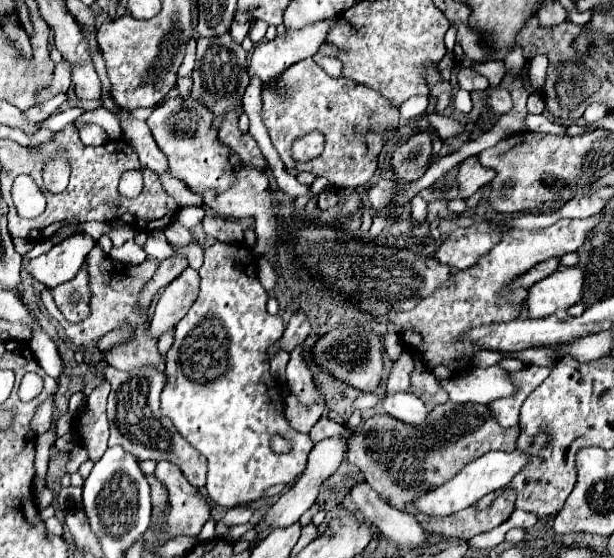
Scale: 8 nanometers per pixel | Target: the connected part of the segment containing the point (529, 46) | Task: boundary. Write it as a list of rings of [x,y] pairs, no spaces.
[[[530,17],[526,21],[526,27],[518,33],[516,45],[524,47],[524,57],[532,57],[536,53],[546,53],[549,59],[549,66],[546,72],[546,85],[544,85],[544,99],[546,99],[546,107],[552,115],[558,115],[558,107],[562,107],[557,94],[557,75],[559,61],[564,57],[570,57],[570,43],[572,39],[578,37],[578,33],[584,27],[574,25],[574,23],[562,23],[558,27],[552,29],[542,29],[538,25],[536,17]]]

